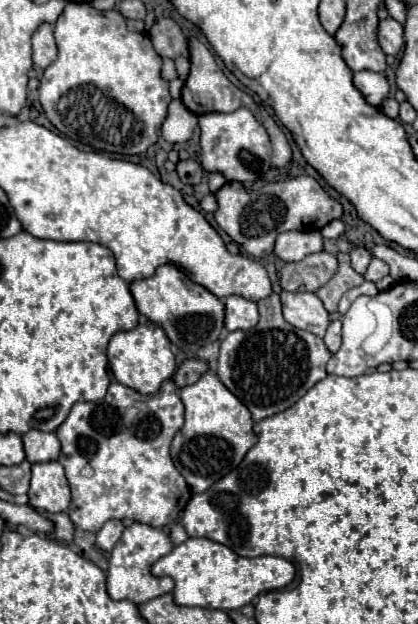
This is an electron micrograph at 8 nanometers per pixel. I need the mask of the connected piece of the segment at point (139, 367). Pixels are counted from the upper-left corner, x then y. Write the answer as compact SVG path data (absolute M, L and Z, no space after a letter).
M151 321L137 325L131 331L115 333L109 341L107 355L109 355L113 377L119 383L123 383L123 385L127 385L143 395L151 395L151 393L159 391L161 383L165 379L171 379L175 373L175 357L171 353L171 343L165 335L163 327L155 325Z

